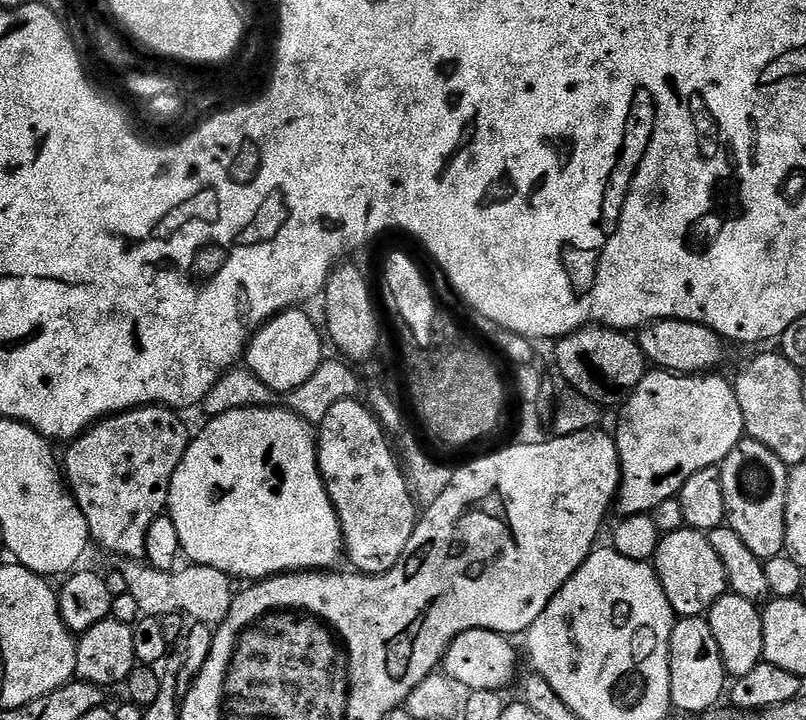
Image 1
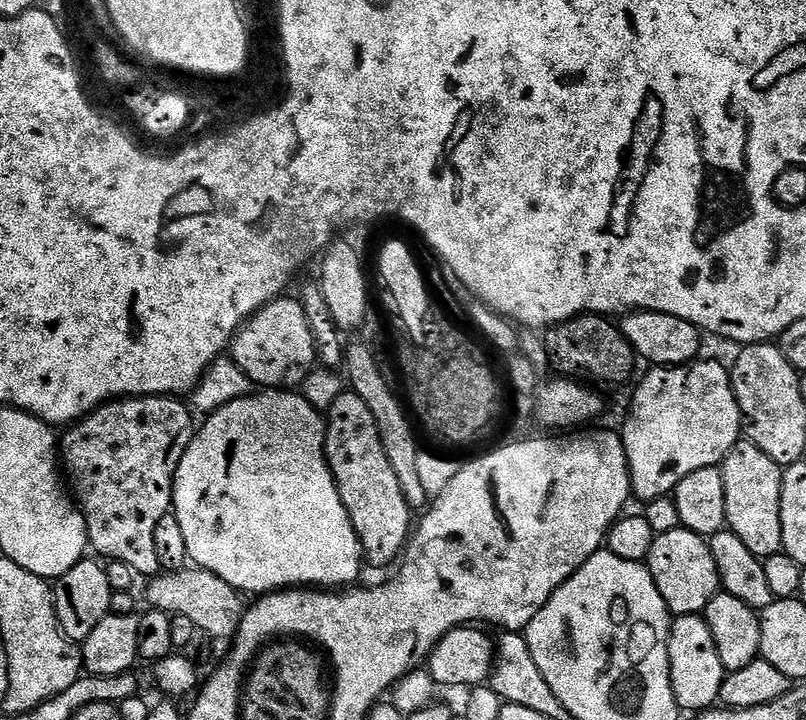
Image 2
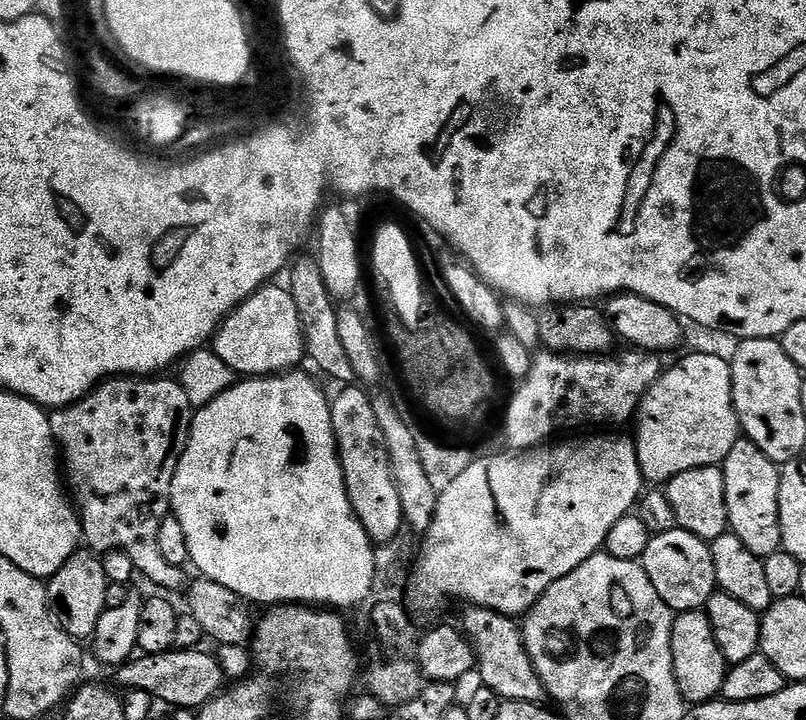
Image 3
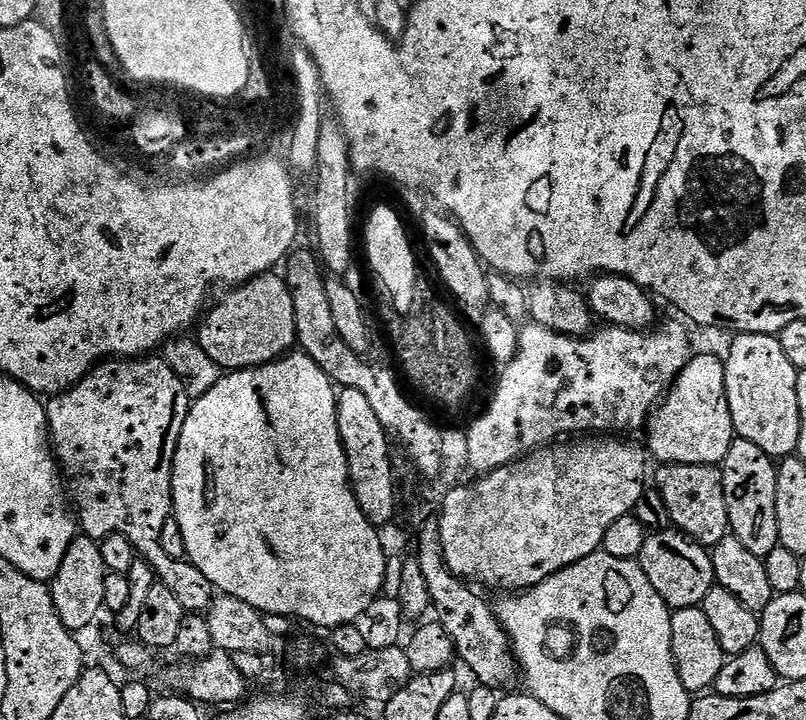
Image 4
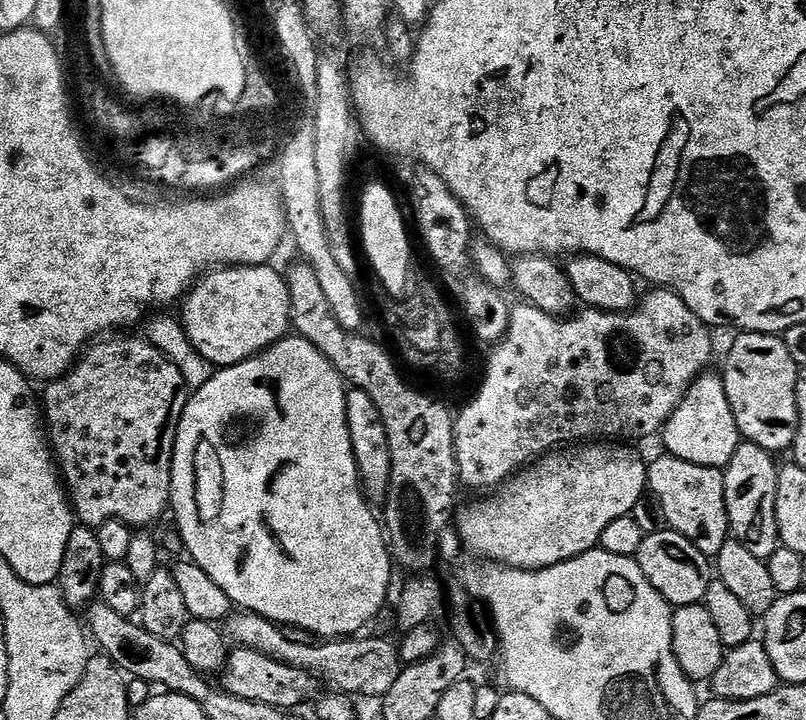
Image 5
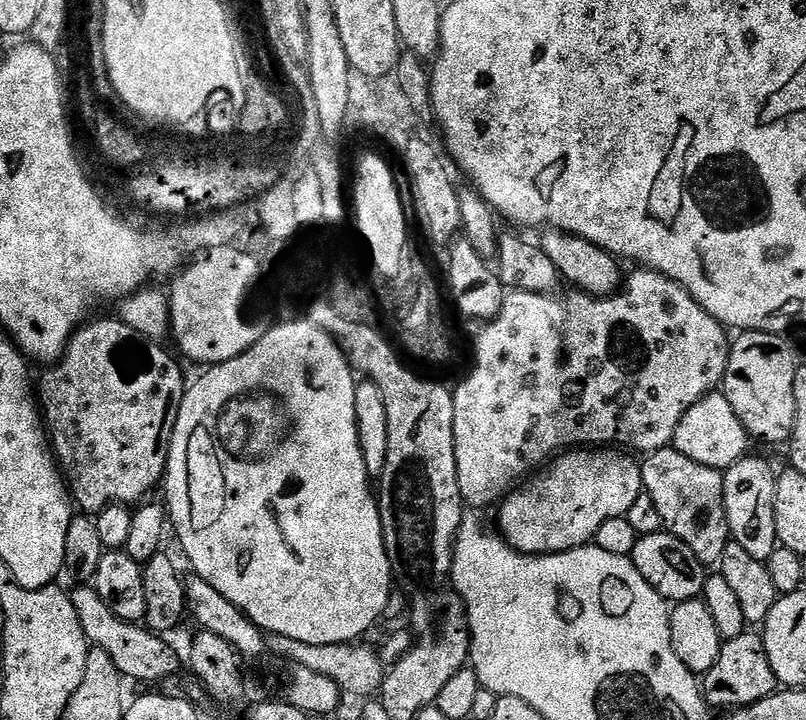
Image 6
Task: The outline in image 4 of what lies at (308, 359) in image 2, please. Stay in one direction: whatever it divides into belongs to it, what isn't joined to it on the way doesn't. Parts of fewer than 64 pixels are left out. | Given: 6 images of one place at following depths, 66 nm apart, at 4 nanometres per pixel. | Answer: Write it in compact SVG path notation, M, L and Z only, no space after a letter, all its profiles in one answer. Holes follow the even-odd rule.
M283 275L256 276L229 292L232 292L229 296L222 297L213 308L211 305L207 309L199 325L198 343L214 362L218 362L221 370L257 368L293 351L296 344L294 298Z

